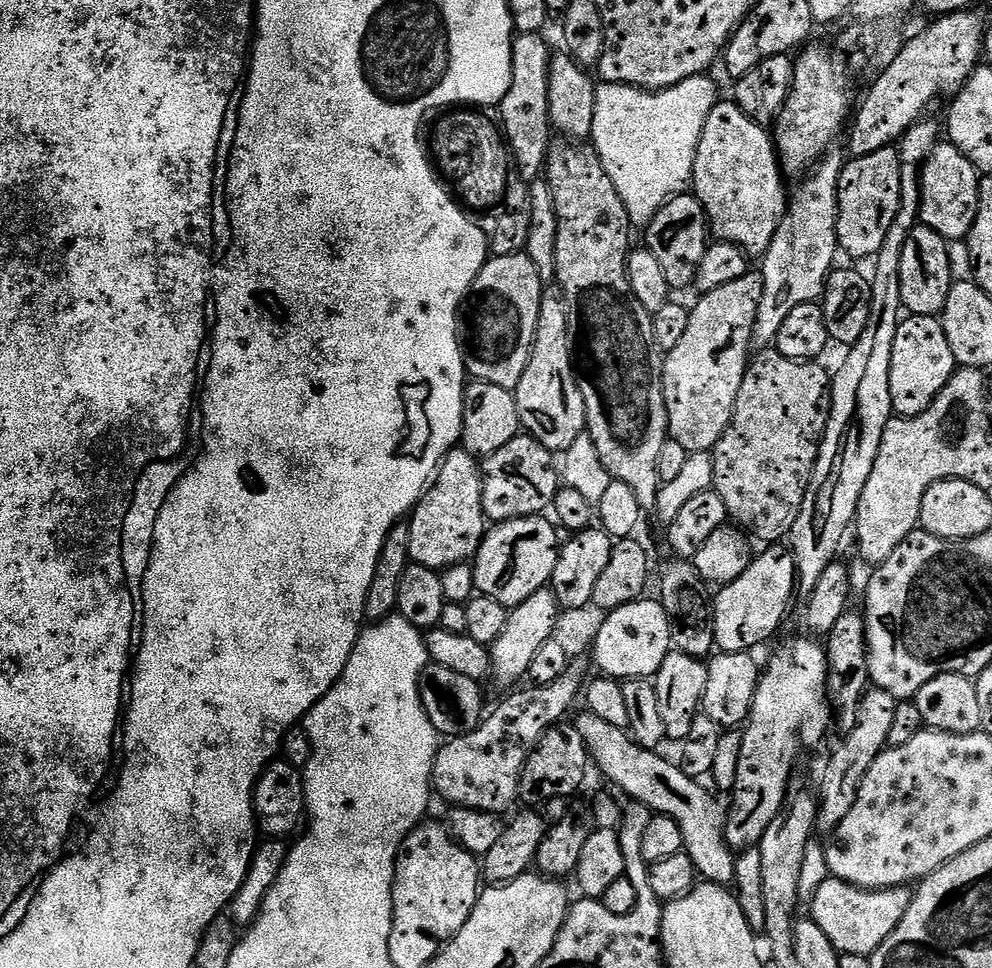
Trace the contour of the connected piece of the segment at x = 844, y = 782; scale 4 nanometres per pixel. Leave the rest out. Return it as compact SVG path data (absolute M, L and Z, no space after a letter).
M869 687L860 700L860 709L856 715L854 730L850 730L848 736L843 737L840 745L832 752L828 765L824 768L824 777L820 780L820 792L818 791L818 807L816 809L816 828L831 833L850 814L854 802L858 798L858 790L866 770L878 758L878 754L888 747L888 735L894 726L894 710L898 702L890 694L886 694L881 688Z

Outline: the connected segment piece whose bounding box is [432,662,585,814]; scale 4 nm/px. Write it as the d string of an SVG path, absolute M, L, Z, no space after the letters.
M576 662L573 663L566 670L566 674L562 674L562 678L558 678L558 682L554 682L553 684L547 686L527 686L528 688L524 688L521 692L512 692L508 697L505 698L504 701L501 702L500 705L497 706L496 709L489 711L487 715L483 717L480 721L480 725L475 728L472 732L467 732L465 736L454 736L448 739L445 739L443 743L439 745L436 749L436 756L432 760L432 790L433 793L438 797L441 796L442 799L448 803L448 806L455 806L458 808L469 808L470 810L476 810L478 812L494 812L497 814L504 814L504 811L507 810L508 807L511 806L515 800L518 800L520 796L520 775L522 774L522 770L524 769L524 764L528 760L529 754L536 748L536 743L540 741L542 738L542 734L546 734L546 730L548 728L557 727L565 719L564 716L567 714L568 710L571 708L572 703L576 700L576 695L581 695L582 685L585 683L584 680L584 668L582 666L583 663Z

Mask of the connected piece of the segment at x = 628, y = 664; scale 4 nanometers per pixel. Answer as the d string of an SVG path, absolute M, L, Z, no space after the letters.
M641 598L607 613L596 631L592 655L601 672L609 679L649 679L655 677L672 650L669 618L659 599Z

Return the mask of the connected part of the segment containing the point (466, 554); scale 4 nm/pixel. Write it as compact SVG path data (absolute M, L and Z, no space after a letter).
M463 447L453 448L444 457L428 491L412 509L407 521L411 563L443 570L455 564L467 564L475 557L486 531L481 475L477 457L464 451Z

